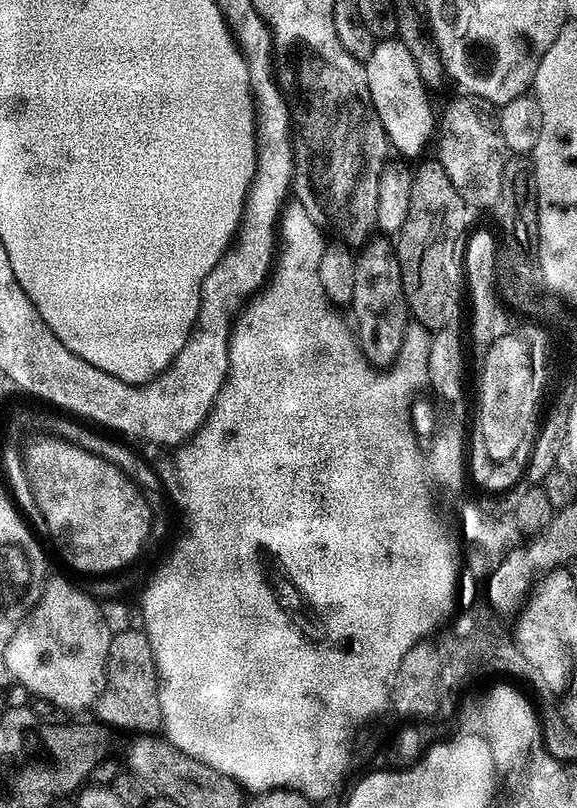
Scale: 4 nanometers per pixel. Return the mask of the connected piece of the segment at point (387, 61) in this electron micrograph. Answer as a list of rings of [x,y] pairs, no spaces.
[[[399,38],[381,40],[374,46],[374,54],[363,61],[366,70],[366,86],[370,86],[370,98],[374,102],[374,110],[378,110],[378,118],[388,135],[388,143],[404,156],[423,157],[428,143],[433,143],[434,133],[438,128],[438,112],[432,109],[430,90],[422,82],[422,74],[418,74],[418,66],[414,62],[410,50]]]

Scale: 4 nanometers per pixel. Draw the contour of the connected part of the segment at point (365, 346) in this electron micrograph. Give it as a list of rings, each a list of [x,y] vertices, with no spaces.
[[[369,243],[356,259],[354,274],[354,298],[350,313],[356,319],[354,335],[360,346],[360,353],[365,356],[372,368],[388,370],[396,361],[404,341],[404,331],[410,323],[408,303],[404,301],[400,267],[395,255],[384,244]]]

